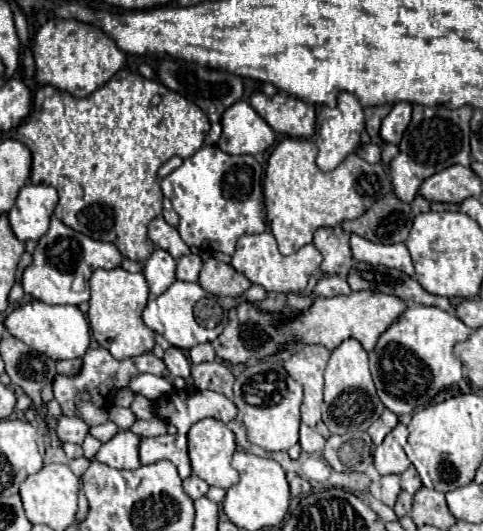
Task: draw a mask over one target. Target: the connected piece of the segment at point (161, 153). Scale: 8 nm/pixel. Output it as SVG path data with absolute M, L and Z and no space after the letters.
M123 67L85 99L71 97L51 85L39 87L33 97L29 117L17 129L17 141L27 145L33 155L31 181L57 189L57 219L61 219L67 227L89 235L91 239L115 243L127 259L145 261L155 249L147 237L147 225L151 219L161 215L163 203L163 193L157 183L157 169L173 155L181 159L195 155L203 147L207 131L209 119L195 103L155 79L145 79Z

